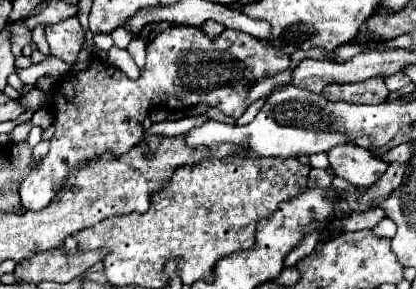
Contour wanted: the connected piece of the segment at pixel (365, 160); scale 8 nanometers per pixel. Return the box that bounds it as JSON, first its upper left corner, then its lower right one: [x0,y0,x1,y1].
[326,144,388,188]

